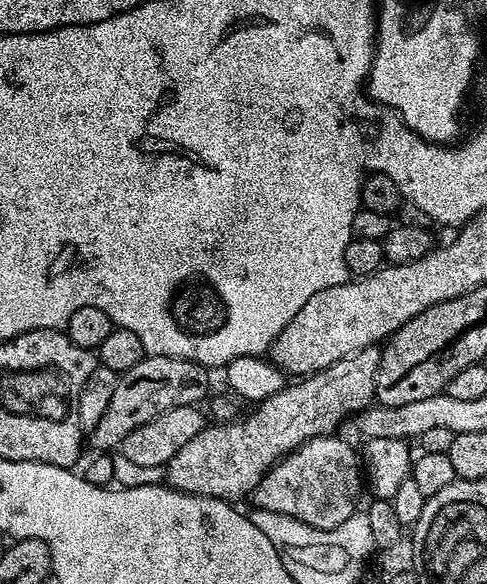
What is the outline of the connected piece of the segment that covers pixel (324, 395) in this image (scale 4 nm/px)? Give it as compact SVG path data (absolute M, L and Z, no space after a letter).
M379 346L350 354L310 376L284 385L273 396L258 403L248 418L240 422L209 424L189 444L184 444L166 464L166 485L202 498L219 498L238 503L238 498L254 495L257 484L285 457L309 440L331 436L343 421L366 410L376 401L375 381L381 364Z

